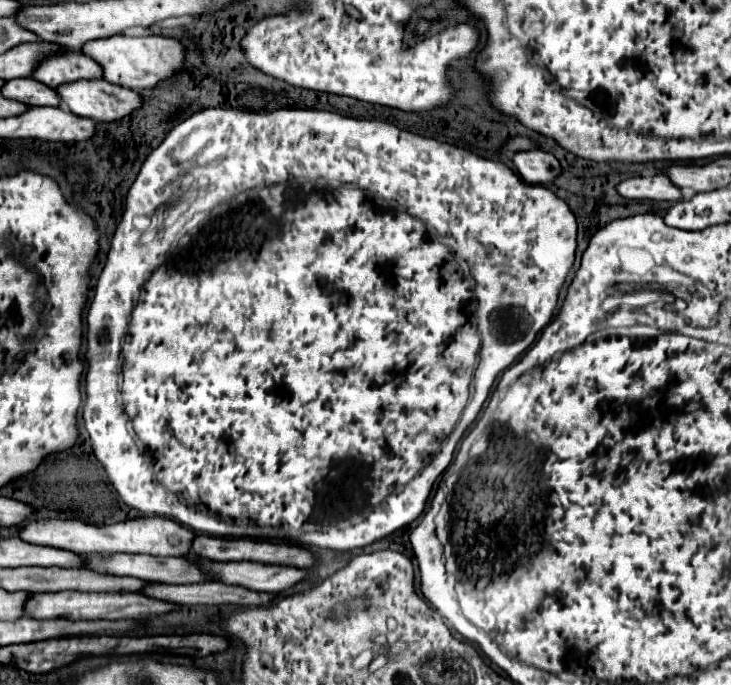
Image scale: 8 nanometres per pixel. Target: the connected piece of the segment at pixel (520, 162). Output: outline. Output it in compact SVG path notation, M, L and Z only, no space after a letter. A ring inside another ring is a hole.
M525 150L517 152L513 158L519 176L529 184L547 184L561 174L559 160L545 150Z

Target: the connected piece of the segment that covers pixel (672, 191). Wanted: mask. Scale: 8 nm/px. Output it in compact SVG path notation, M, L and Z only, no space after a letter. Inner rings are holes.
M659 174L651 178L629 178L617 186L623 198L631 200L683 200L683 192L669 182L669 176Z

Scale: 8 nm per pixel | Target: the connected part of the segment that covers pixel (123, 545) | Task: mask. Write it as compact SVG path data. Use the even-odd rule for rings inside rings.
M145 516L145 518L131 518L125 522L117 522L111 526L95 526L95 524L85 524L81 520L31 520L21 528L19 538L31 544L55 546L81 554L127 552L127 554L151 554L151 556L185 556L191 552L195 532L169 518Z

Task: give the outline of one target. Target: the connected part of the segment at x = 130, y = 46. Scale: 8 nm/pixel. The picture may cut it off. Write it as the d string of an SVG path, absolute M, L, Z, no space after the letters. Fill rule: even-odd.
M113 36L109 40L93 40L85 44L81 52L85 52L103 66L107 82L133 90L155 88L161 80L177 76L179 72L183 72L187 56L185 46L177 38L165 38L165 36L143 36L143 38Z

